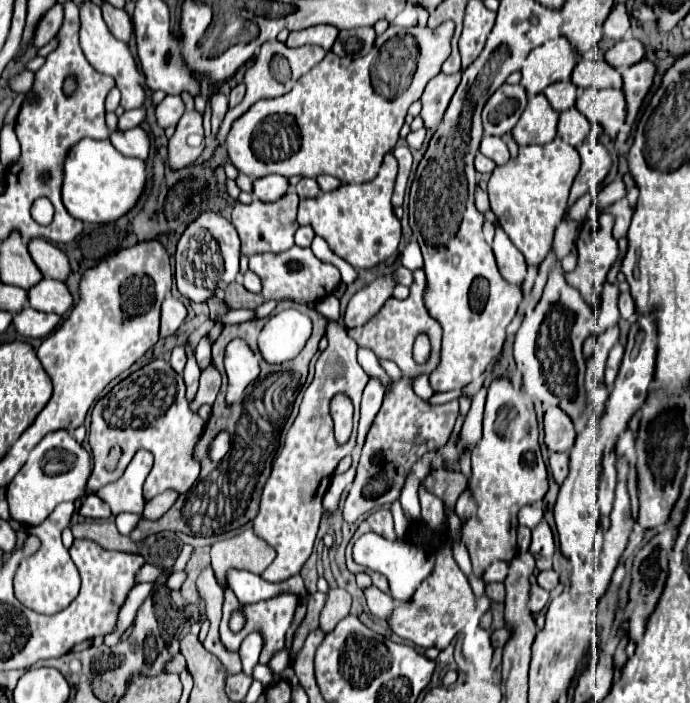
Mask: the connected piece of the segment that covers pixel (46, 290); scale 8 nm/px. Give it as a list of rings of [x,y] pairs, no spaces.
[[[46,278],[46,280],[38,282],[36,286],[32,286],[28,292],[28,300],[34,310],[56,312],[60,316],[66,314],[74,304],[74,298],[72,298],[68,286],[64,282],[52,280],[52,278]]]

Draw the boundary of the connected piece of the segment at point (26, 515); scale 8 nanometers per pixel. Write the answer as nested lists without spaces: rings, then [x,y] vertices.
[[[58,430],[44,436],[40,444],[32,448],[26,464],[6,488],[12,520],[26,526],[38,526],[44,522],[44,518],[48,518],[48,514],[52,514],[58,504],[84,500],[90,470],[90,454],[74,440],[72,434]]]

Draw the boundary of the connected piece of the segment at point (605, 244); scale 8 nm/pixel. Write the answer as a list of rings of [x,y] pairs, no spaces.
[[[602,214],[600,220],[598,220],[598,226],[596,228],[588,228],[590,222],[586,222],[580,230],[580,236],[578,236],[578,266],[574,272],[568,272],[566,274],[566,282],[570,286],[574,286],[576,290],[580,290],[580,294],[584,296],[584,300],[594,308],[594,312],[600,310],[600,294],[602,294],[602,284],[606,280],[606,274],[612,266],[612,262],[616,260],[618,256],[618,242],[616,238],[612,236],[612,216],[608,214]]]

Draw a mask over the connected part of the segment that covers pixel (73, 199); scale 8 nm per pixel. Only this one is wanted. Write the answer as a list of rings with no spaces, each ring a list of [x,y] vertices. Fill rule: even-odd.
[[[84,138],[68,152],[68,158],[64,162],[62,200],[74,218],[94,224],[108,224],[116,222],[128,214],[132,206],[136,206],[140,194],[144,194],[146,180],[146,162],[116,152],[108,140]]]

